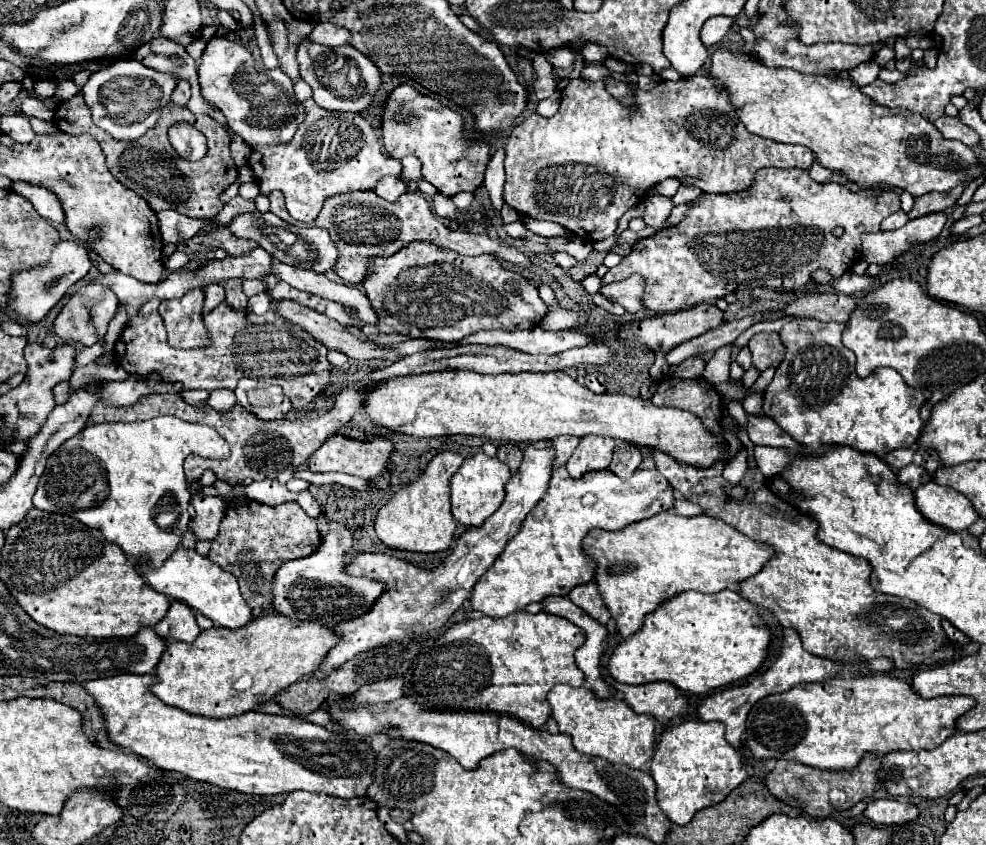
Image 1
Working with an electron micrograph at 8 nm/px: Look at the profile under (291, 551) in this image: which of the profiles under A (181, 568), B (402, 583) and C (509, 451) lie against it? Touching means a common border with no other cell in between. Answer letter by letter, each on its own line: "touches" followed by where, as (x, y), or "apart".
A: touches (235, 576)
B: apart
C: apart

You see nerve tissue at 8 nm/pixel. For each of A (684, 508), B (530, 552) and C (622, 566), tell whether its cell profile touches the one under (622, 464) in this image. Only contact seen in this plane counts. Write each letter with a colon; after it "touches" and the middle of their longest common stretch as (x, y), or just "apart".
A: apart
B: touches (621, 477)
C: apart

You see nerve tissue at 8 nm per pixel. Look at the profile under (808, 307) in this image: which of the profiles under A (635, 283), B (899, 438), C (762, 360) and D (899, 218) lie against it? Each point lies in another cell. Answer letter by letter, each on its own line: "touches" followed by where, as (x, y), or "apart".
A: apart
B: touches (820, 321)
C: apart
D: apart

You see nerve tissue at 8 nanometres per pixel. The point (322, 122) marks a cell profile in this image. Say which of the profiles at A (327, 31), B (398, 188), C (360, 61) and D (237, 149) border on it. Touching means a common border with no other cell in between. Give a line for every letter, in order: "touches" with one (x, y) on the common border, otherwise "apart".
A: apart
B: touches (383, 177)
C: touches (335, 110)
D: touches (249, 155)

